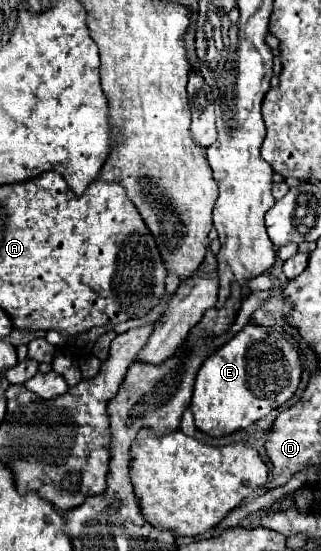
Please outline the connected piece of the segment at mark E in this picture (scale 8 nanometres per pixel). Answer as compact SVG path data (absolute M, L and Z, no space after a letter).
M247 324L199 368L189 406L195 426L213 438L243 430L283 406L295 394L299 380L301 360L293 344L271 328Z

